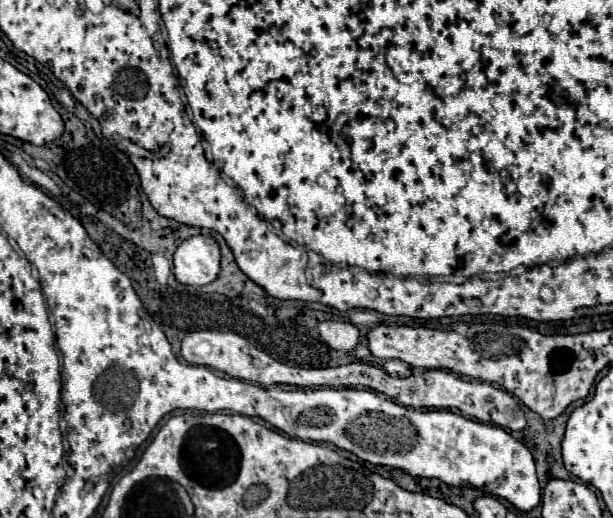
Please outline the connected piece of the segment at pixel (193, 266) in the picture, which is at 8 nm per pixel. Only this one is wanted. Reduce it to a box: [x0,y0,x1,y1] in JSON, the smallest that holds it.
[174,235,220,285]

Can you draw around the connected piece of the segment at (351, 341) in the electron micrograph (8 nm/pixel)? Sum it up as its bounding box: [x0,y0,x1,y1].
[318,321,360,351]

